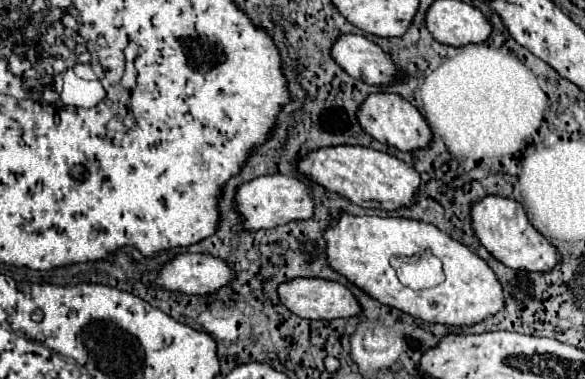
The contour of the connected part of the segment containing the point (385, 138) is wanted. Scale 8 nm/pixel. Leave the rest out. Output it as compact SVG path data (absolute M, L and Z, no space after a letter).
M371 94L363 106L357 112L359 124L365 132L369 132L377 142L385 142L387 146L393 146L401 152L411 152L411 150L421 150L427 148L433 140L433 132L427 124L427 120L421 116L421 112L411 106L407 100L403 100L397 94Z

